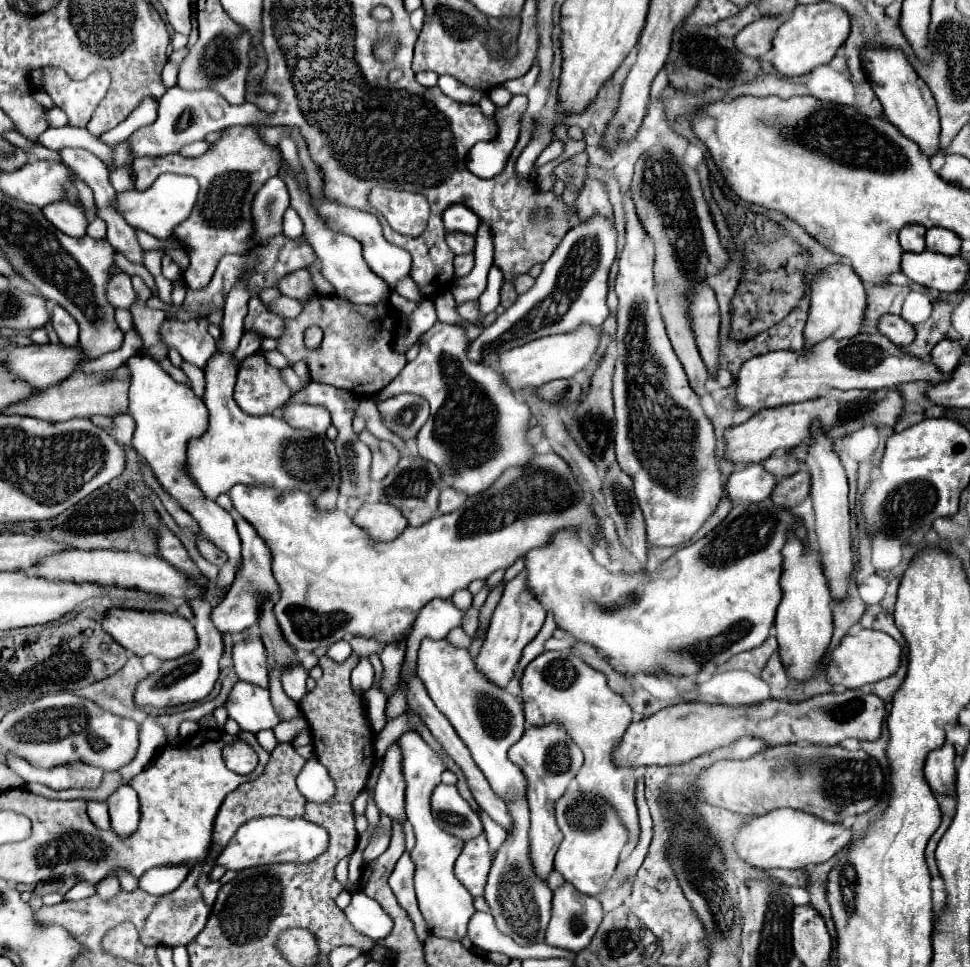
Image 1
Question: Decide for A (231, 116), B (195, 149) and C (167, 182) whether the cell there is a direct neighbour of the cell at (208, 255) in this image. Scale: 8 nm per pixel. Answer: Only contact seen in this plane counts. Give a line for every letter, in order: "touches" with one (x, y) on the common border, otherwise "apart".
A: touches (156, 156)
B: touches (195, 156)
C: touches (177, 174)

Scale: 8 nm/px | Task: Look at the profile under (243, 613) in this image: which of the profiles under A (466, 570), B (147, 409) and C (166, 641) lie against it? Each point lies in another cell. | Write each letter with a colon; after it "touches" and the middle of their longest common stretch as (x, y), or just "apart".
A: touches (267, 546)
B: touches (240, 552)
C: apart

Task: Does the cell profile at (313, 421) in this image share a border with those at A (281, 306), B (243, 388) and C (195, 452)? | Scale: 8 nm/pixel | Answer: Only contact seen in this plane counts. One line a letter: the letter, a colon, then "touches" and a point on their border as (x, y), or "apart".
A: apart
B: touches (285, 403)
C: touches (299, 428)

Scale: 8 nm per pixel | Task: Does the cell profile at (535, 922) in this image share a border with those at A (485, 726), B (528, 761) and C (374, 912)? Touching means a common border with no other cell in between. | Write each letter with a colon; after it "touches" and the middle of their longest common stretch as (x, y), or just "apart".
A: touches (516, 798)
B: touches (528, 845)
C: apart

